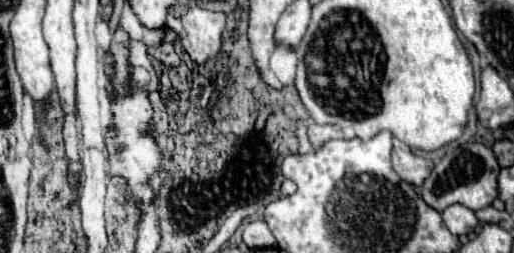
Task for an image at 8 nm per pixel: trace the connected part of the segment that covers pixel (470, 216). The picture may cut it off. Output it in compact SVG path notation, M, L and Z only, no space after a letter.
M453 204L447 210L441 212L445 226L451 230L451 234L461 236L461 234L471 234L475 230L475 226L479 224L479 220L475 218L475 212L461 206L461 204Z

